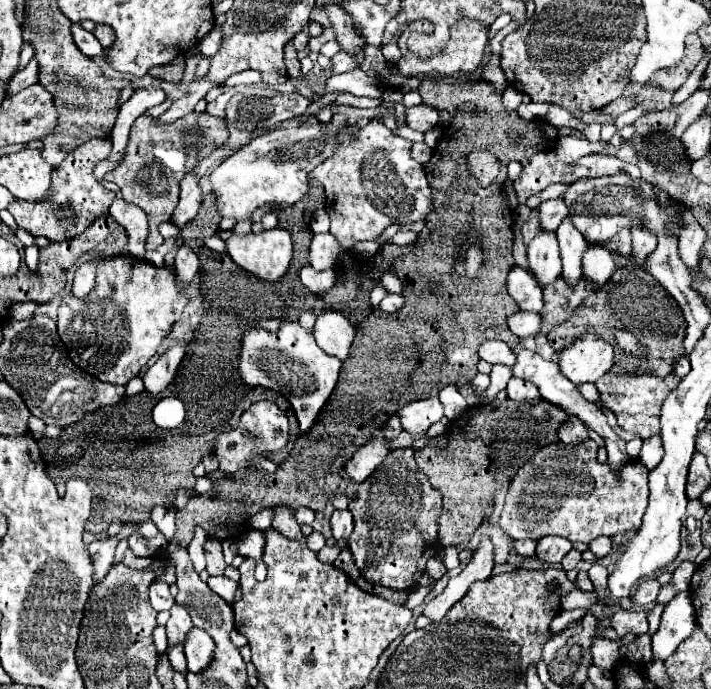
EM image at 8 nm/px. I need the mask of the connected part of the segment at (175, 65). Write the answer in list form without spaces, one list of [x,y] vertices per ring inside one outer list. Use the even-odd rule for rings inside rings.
[[[179,55],[175,57],[169,65],[157,65],[151,71],[151,75],[155,77],[161,77],[161,79],[167,79],[167,81],[181,81],[181,75],[183,75],[183,69],[185,69],[185,57]]]

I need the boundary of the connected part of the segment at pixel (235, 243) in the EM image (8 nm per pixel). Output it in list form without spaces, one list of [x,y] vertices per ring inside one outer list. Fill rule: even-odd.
[[[285,229],[233,235],[225,245],[229,257],[241,269],[265,281],[283,277],[293,257],[293,241]]]

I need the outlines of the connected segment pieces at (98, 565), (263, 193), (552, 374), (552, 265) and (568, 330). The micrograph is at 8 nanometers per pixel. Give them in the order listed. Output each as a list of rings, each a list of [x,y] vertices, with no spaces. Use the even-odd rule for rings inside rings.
[[[107,537],[103,541],[93,541],[87,545],[87,551],[89,551],[91,561],[93,561],[95,583],[105,579],[107,571],[111,569],[113,561],[115,561],[115,545],[117,545],[117,537]]]
[[[333,115],[323,131],[319,127],[279,127],[255,137],[249,145],[225,159],[209,177],[221,217],[229,217],[235,223],[251,221],[253,211],[265,203],[297,203],[307,193],[307,173],[333,155],[337,133],[343,125],[345,117]]]
[[[521,349],[521,351],[517,353],[517,363],[515,363],[515,367],[513,367],[513,375],[515,375],[515,377],[521,377],[521,379],[525,379],[525,381],[535,383],[535,385],[539,387],[539,393],[541,393],[543,399],[551,401],[553,405],[563,407],[569,415],[579,417],[589,429],[597,431],[597,433],[605,439],[605,449],[607,449],[607,453],[609,453],[609,461],[607,461],[607,463],[609,463],[613,469],[617,469],[617,467],[621,467],[621,465],[625,465],[625,463],[629,461],[629,455],[625,453],[625,441],[619,439],[619,437],[615,435],[615,431],[609,427],[603,411],[601,411],[595,403],[589,403],[589,401],[585,401],[585,397],[581,397],[581,393],[575,389],[575,385],[559,371],[559,365],[557,365],[557,363],[543,359],[539,353],[535,353],[535,351],[531,351],[531,349]]]
[[[539,229],[527,245],[527,255],[529,267],[541,283],[549,285],[561,275],[561,257],[555,233],[545,233],[545,229]]]
[[[619,267],[603,287],[599,287],[591,297],[587,297],[575,309],[569,321],[563,321],[553,333],[549,333],[549,341],[551,345],[555,345],[555,349],[561,349],[561,347],[569,347],[583,331],[597,331],[599,335],[609,337],[611,335],[609,331],[621,329],[633,333],[641,341],[641,345],[645,347],[645,355],[637,357],[619,349],[617,363],[611,373],[613,375],[651,373],[657,377],[665,377],[671,373],[675,359],[685,355],[683,349],[685,327],[687,323],[683,319],[677,301],[661,287],[661,283],[651,273],[647,273],[641,267]]]

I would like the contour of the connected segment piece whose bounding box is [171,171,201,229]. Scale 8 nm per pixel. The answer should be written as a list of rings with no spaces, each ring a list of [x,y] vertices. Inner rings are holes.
[[[195,171],[187,173],[185,179],[181,181],[181,197],[179,197],[179,205],[173,211],[171,223],[175,223],[177,229],[183,229],[187,225],[187,221],[191,221],[197,211],[199,211],[199,203],[201,203],[201,187],[197,183],[197,179],[193,177]]]

